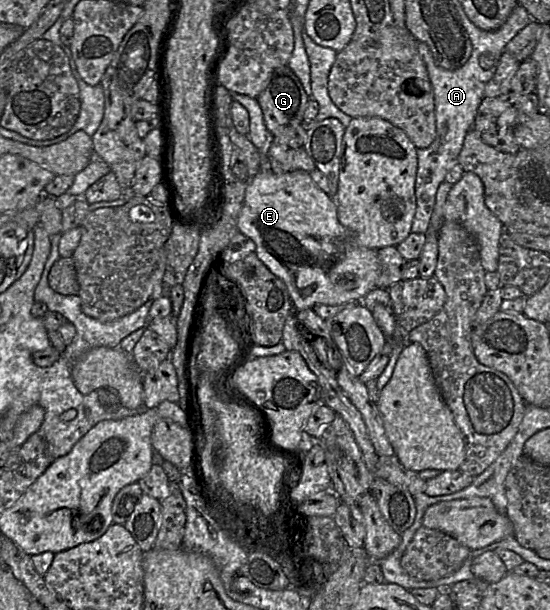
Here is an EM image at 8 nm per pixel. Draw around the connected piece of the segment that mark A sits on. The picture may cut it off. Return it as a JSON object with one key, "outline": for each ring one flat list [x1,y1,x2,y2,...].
{"outline":[[417,41,417,50,426,67,434,92,436,137,427,148,417,149,418,167,415,182,416,211,412,232,425,234,436,202,436,193,448,171,455,165,467,133,472,129,478,107,484,96,486,84,493,77,495,66,487,61,487,52,474,52,469,61,459,69,447,70,439,66,428,46]]}

